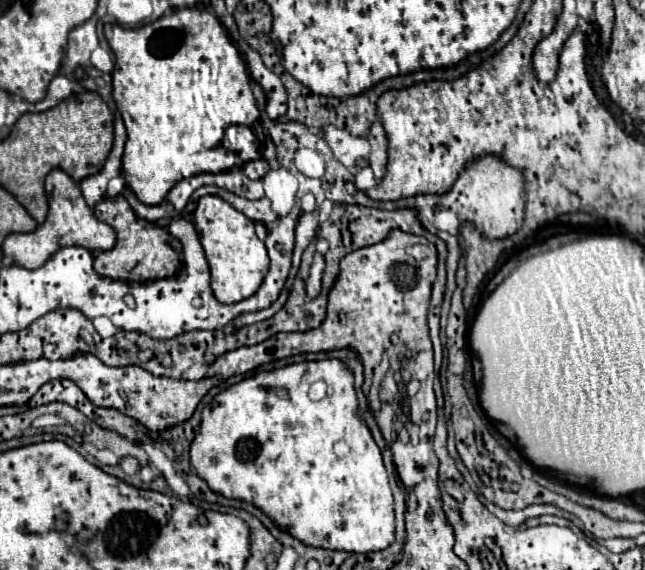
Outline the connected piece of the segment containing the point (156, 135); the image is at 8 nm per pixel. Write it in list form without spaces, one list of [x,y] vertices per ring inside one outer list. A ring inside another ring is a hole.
[[[182,8],[140,28],[104,24],[104,36],[116,56],[112,96],[128,132],[122,156],[122,176],[142,204],[156,206],[182,178],[202,172],[216,174],[230,170],[238,162],[236,152],[242,148],[254,148],[260,152],[260,112],[250,90],[246,64],[238,50],[230,44],[220,20],[214,14],[206,10],[200,12],[198,8]]]

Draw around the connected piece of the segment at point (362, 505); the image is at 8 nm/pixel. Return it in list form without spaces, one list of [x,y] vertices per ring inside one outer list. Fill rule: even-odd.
[[[326,358],[258,372],[220,392],[202,410],[200,432],[190,446],[190,464],[196,474],[206,480],[210,490],[226,498],[252,502],[266,512],[276,526],[288,530],[288,534],[308,546],[374,552],[384,550],[394,542],[394,498],[382,452],[358,414],[354,374],[342,360]],[[316,380],[328,384],[328,396],[320,402],[308,398],[308,388]],[[338,442],[346,442],[348,450],[340,450]]]

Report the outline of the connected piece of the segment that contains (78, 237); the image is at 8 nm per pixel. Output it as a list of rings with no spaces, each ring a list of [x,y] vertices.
[[[56,168],[46,176],[46,194],[48,194],[48,206],[50,206],[46,220],[34,232],[6,236],[2,244],[4,256],[10,256],[14,264],[32,270],[42,266],[58,248],[64,248],[64,246],[82,246],[96,252],[96,250],[110,250],[116,244],[116,232],[108,224],[96,220],[96,216],[84,202],[84,196],[80,194],[78,184],[72,182],[72,178],[64,174],[64,170]]]

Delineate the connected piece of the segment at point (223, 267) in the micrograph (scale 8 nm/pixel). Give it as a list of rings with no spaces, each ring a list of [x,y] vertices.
[[[202,196],[192,222],[210,264],[210,282],[216,300],[232,304],[252,296],[260,288],[270,262],[264,242],[254,232],[254,222],[218,196]]]

